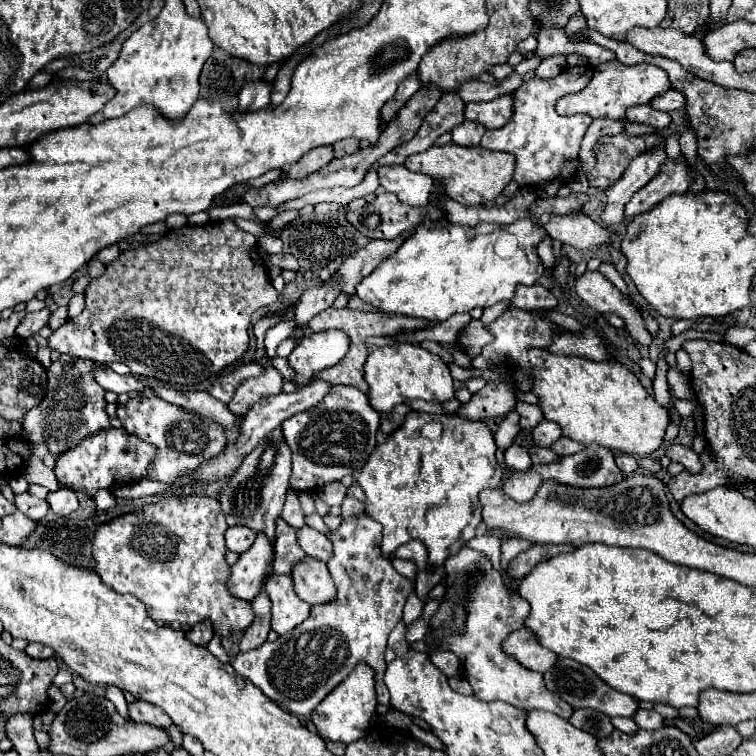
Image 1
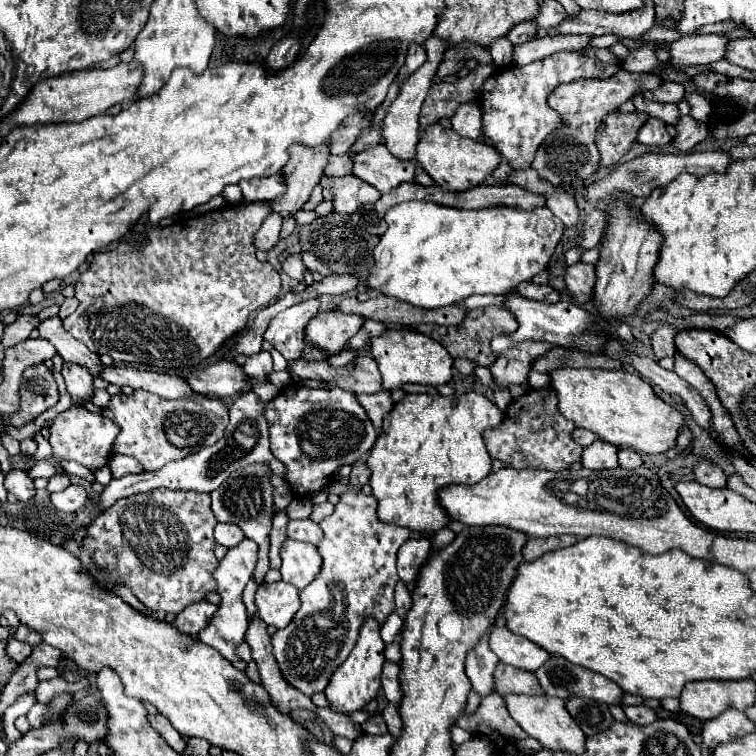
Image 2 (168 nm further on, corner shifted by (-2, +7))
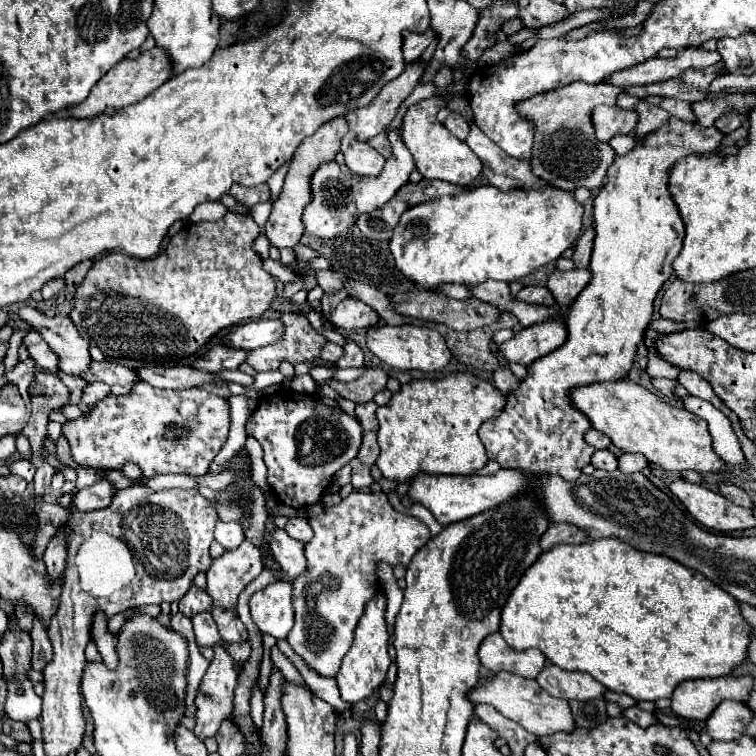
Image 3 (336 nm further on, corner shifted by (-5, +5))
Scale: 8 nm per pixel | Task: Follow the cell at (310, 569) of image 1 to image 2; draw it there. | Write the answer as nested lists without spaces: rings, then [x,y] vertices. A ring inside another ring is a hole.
[[[285,539],[281,545],[281,559],[283,565],[279,571],[283,581],[295,585],[297,589],[309,585],[321,569],[321,555],[317,553],[315,545],[309,543]]]

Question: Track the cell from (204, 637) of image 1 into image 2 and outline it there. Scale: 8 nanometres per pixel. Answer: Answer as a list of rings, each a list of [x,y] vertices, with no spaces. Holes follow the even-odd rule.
[[[199,601],[197,605],[187,605],[181,613],[177,613],[175,617],[175,627],[181,633],[187,635],[197,635],[205,625],[207,619],[217,611],[217,607],[209,601]]]

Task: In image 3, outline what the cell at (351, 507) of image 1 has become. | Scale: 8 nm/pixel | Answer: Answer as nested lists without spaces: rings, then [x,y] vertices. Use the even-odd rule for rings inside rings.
[[[364,433],[364,445],[358,453],[358,459],[366,465],[372,467],[378,459],[378,443],[376,443],[376,433]]]

